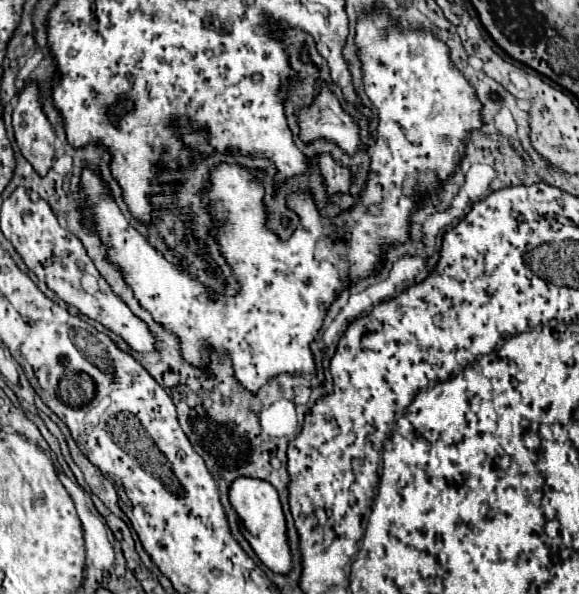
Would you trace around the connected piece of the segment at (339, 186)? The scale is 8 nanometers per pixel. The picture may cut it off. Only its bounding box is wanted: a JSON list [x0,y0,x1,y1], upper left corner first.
[317,155,351,193]

